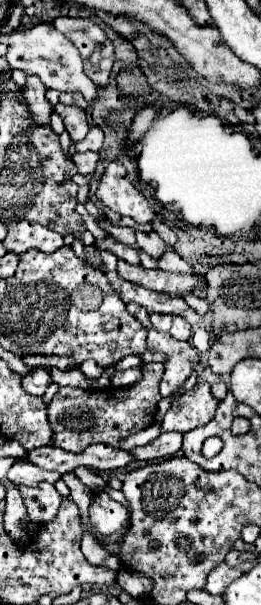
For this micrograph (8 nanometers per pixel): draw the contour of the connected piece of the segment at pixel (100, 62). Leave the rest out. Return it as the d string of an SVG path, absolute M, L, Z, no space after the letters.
M56 17L52 25L58 31L62 31L68 39L72 39L74 47L80 51L80 57L84 59L86 75L98 87L106 87L116 59L114 45L106 37L106 33L92 19Z

